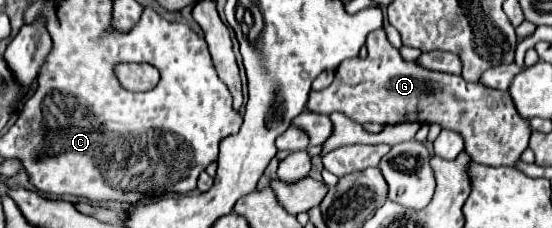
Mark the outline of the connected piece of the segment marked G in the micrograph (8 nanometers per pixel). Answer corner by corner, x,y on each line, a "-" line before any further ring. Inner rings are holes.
377,29
367,35
367,57
365,59
347,59
335,71
335,79
329,87
321,91
311,91
307,109
313,113
331,115
333,111
343,113
351,121
365,125
365,123
403,123
403,121
417,121
417,123
437,123
443,129
451,129
459,133
465,141
465,151
471,155
475,163
493,165
493,167
513,167
521,159
521,153
527,149
529,143
529,123
519,117
511,97
507,91
487,89
479,83
469,83
461,75
441,73
425,69
417,65
417,61
405,61
389,41
383,29

